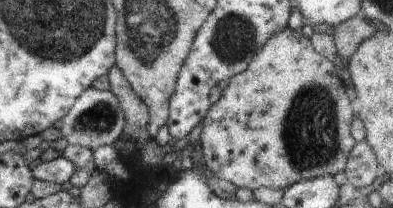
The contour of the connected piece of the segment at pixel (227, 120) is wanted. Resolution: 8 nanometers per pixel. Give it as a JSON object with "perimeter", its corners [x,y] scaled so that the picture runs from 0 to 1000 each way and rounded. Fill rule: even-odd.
{"perimeter":[[[728,130],[723,144],[710,144],[695,163],[674,207],[672,221],[646,264],[636,293],[631,327],[611,356],[593,365],[567,409],[562,466],[550,495],[539,495],[527,529],[519,567],[519,611],[509,644],[514,750],[519,755],[522,793],[534,808],[545,846],[570,856],[580,875],[590,875],[595,894],[616,904],[636,904],[651,913],[664,894],[684,894],[687,904],[728,913],[751,875],[789,865],[809,851],[847,846],[878,817],[880,784],[888,769],[891,726],[906,692],[893,639],[893,596],[901,577],[906,538],[901,471],[885,418],[858,361],[850,327],[850,303],[837,279],[819,269],[791,207],[791,192],[768,168],[766,144],[740,139]]]}

